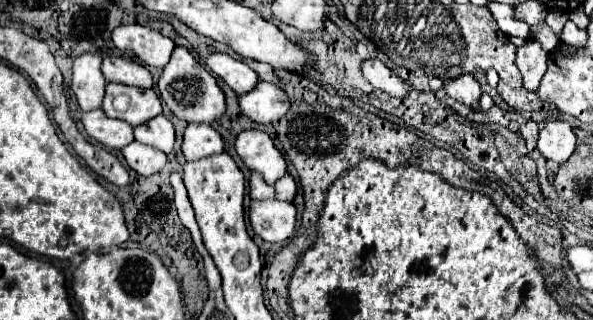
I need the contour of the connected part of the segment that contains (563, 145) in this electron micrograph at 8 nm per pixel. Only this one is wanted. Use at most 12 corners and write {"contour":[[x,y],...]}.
{"contour":[[559,119],[539,131],[537,149],[563,163],[575,151],[573,127]]}

